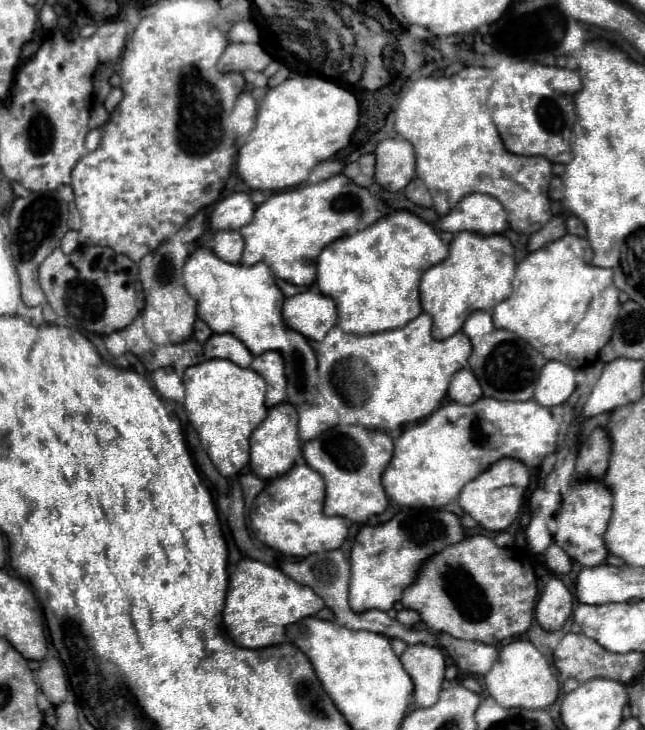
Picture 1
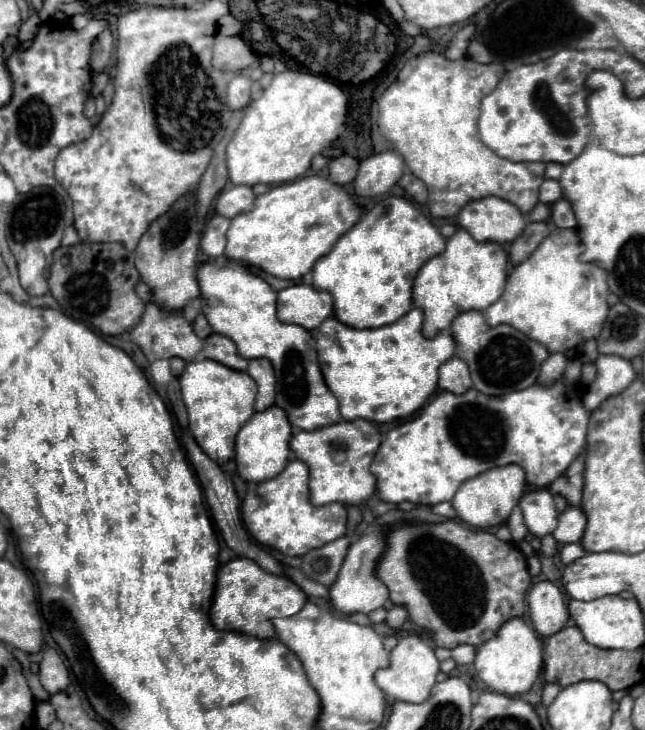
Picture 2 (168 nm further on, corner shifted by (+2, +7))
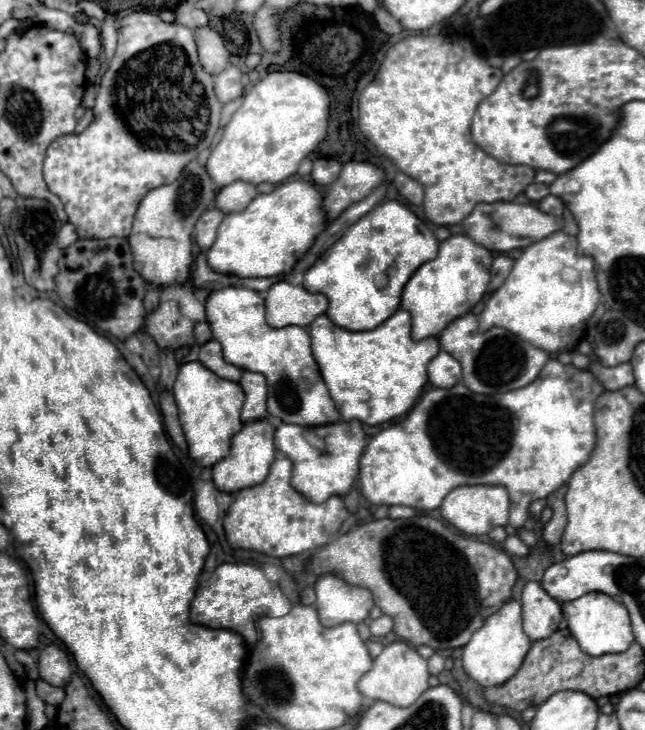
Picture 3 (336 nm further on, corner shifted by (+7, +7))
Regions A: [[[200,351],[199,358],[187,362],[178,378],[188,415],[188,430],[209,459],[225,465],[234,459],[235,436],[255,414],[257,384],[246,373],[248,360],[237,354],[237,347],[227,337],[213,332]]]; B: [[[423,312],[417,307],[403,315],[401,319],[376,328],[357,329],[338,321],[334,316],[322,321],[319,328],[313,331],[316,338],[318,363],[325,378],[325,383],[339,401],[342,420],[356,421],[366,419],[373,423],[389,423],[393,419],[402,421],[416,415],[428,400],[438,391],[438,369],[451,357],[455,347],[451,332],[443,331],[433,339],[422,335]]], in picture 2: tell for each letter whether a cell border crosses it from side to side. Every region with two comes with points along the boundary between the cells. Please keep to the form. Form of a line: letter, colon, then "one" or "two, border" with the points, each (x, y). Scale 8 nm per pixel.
A: two, border (198, 358), (212, 359), (228, 368), (245, 372)
B: one

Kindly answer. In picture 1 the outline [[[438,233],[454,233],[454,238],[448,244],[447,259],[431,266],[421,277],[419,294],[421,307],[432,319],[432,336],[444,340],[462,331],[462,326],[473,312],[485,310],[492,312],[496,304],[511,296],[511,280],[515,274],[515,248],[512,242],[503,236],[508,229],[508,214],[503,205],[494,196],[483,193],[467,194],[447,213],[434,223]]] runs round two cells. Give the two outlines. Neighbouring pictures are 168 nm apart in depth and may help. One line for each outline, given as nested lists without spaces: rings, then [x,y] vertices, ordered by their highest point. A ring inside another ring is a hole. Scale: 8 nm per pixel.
[[[471,193],[446,216],[439,217],[434,226],[438,233],[468,231],[483,235],[501,234],[508,229],[508,214],[494,196]]]
[[[456,232],[448,244],[447,259],[431,266],[421,277],[419,294],[421,307],[432,319],[432,336],[444,340],[462,331],[462,326],[473,312],[492,312],[496,304],[511,296],[511,280],[515,274],[515,248],[512,242],[501,234],[483,235],[478,232]]]

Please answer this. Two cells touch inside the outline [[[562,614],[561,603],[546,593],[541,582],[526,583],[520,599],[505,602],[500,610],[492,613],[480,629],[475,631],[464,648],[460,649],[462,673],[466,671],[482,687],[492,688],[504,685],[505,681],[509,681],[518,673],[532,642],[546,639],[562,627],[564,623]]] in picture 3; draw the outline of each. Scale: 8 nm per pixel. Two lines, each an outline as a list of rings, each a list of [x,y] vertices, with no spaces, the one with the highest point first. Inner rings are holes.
[[[541,582],[526,583],[520,594],[520,602],[524,632],[532,642],[546,639],[562,627],[561,603],[546,593]]]
[[[513,599],[505,602],[505,605],[501,606],[496,613],[492,613],[480,629],[475,631],[464,648],[460,649],[459,654],[462,653],[460,669],[462,673],[466,671],[482,687],[492,688],[504,685],[505,681],[509,681],[518,673],[530,646],[532,646],[532,640],[524,632],[520,599]]]

